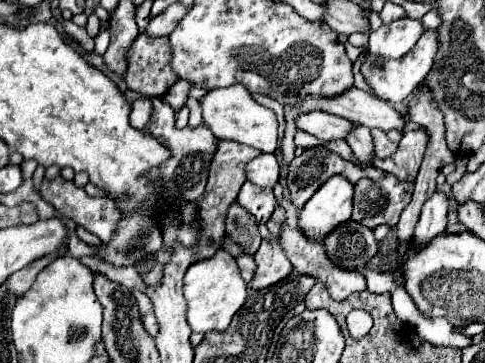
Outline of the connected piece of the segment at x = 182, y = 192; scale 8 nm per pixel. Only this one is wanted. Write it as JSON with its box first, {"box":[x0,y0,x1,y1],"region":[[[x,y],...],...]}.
{"box":[149,99,219,203],"region":[[[153,99],[153,115],[149,121],[149,131],[151,135],[165,147],[171,149],[171,159],[167,163],[163,163],[163,167],[157,167],[155,171],[151,171],[151,177],[163,177],[161,187],[163,187],[163,199],[167,199],[167,203],[173,201],[195,201],[203,195],[205,183],[207,183],[207,175],[209,175],[209,167],[215,155],[215,149],[219,145],[219,139],[205,127],[183,127],[177,129],[175,127],[175,111],[171,105],[167,105],[163,99]]]}

